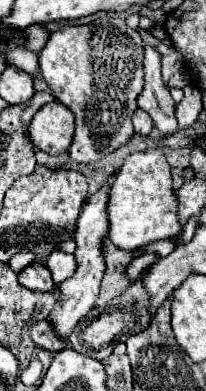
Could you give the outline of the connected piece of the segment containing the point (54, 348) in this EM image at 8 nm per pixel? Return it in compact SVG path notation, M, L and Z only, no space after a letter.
M49 320L37 322L37 326L31 328L31 338L37 346L51 350L51 352L59 352L59 350L67 348L67 340L57 338L57 332L53 330L53 324Z

